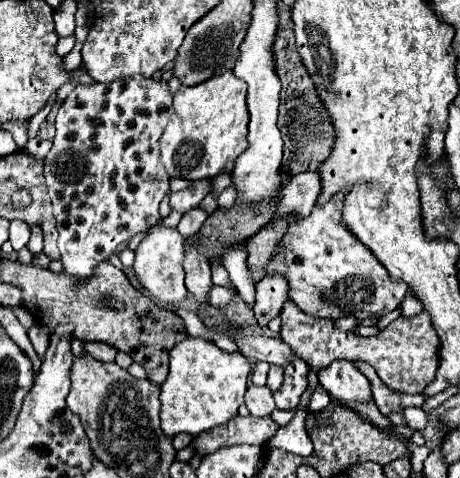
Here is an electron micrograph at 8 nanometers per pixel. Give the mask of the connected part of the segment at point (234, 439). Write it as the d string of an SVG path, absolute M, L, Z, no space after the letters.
M235 416L227 424L223 424L219 428L211 428L211 430L195 436L195 440L191 444L197 448L199 454L209 454L223 446L233 446L233 444L261 446L277 430L279 430L279 426L271 420L271 416L265 416L265 418Z

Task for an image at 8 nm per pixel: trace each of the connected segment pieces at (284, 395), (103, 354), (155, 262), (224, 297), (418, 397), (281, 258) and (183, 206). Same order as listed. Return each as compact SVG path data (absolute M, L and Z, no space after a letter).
M295 358L285 366L283 386L273 394L279 410L293 410L299 404L299 398L307 388L307 372L309 368L301 358Z
M91 342L91 344L85 344L85 354L93 356L95 360L101 360L101 362L113 362L117 350L107 344L101 344L101 342Z
M155 224L155 226L151 226L147 236L141 240L139 248L135 250L135 266L133 268L139 276L139 282L159 302L181 302L187 296L185 272L183 272L183 266L181 266L183 252L185 252L183 242L185 242L185 238L177 230Z
M211 286L211 292L207 294L207 302L211 306L217 306L217 308L229 304L233 298L235 298L235 292L227 290L227 288L221 288L221 286Z
M355 362L355 366L369 378L369 382L375 386L375 404L377 408L381 410L383 416L389 416L391 412L403 412L405 408L411 408L411 406L421 406L427 399L423 393L415 394L415 396L409 396L409 394L401 394L401 392L395 392L391 390L379 376L377 372L367 364L367 362Z
M351 186L333 194L327 204L315 204L309 216L289 218L287 232L265 266L265 276L283 276L289 282L289 300L309 316L333 320L341 316L381 318L401 306L409 288L403 282L393 282L371 250L343 224L341 212L347 192L351 192Z
M199 180L199 182L191 182L187 188L179 190L179 192L171 192L171 208L179 210L181 214L185 214L191 208L197 208L201 204L201 200L211 192L211 182L209 180Z

